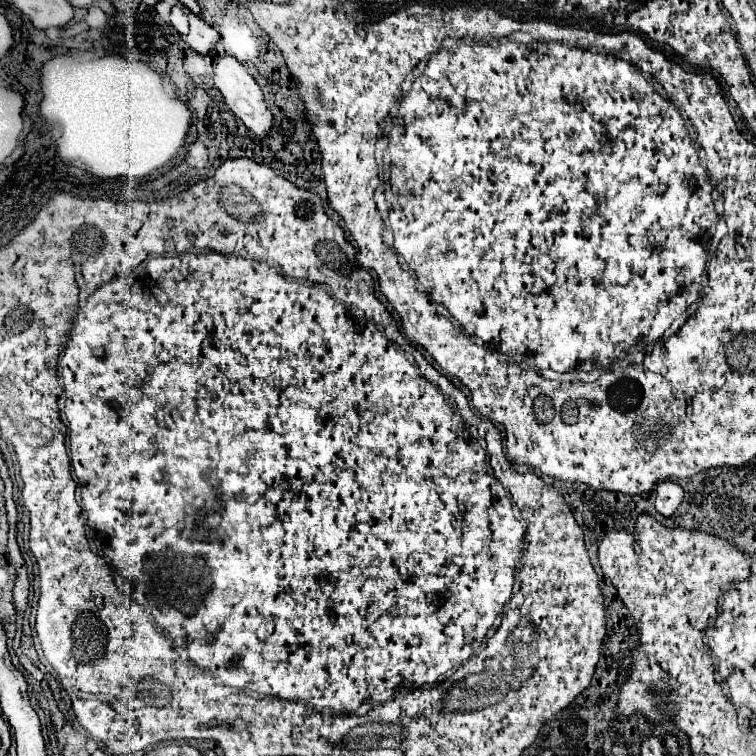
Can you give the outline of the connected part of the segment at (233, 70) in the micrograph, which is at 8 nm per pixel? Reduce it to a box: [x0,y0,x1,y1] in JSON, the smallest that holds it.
[212,57,272,137]

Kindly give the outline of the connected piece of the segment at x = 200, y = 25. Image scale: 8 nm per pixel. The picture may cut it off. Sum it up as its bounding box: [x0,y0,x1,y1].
[180,5,218,53]

